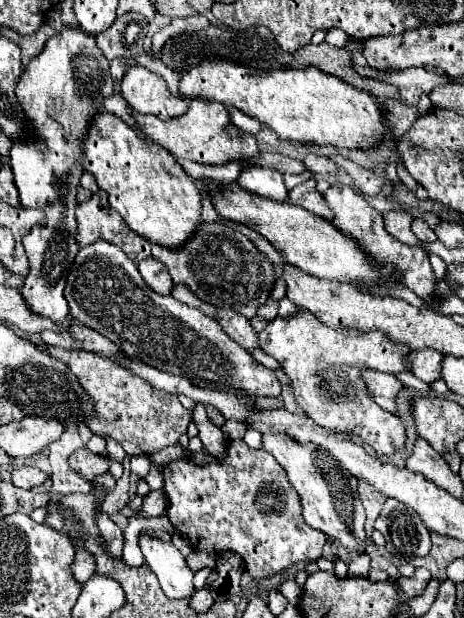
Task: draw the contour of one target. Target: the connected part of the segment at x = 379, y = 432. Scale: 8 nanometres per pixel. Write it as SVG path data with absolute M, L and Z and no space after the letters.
M299 308L287 318L277 316L257 336L261 350L273 356L291 380L297 404L323 430L355 434L379 456L391 456L405 446L407 434L403 420L373 400L361 372L367 368L391 374L411 372L411 350L407 344L397 344L379 330L359 332L349 326L327 326L305 308Z

